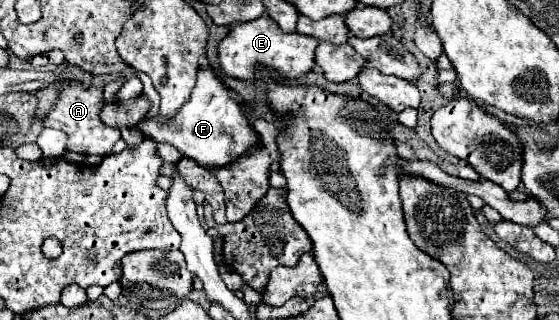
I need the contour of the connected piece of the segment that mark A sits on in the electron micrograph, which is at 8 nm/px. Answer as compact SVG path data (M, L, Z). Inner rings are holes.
M65 81L61 85L61 95L57 103L49 109L49 113L43 119L43 127L59 129L69 135L67 139L67 151L75 151L81 155L109 155L115 141L121 139L121 133L117 127L109 127L99 119L99 113L103 109L103 89L101 87L85 87L81 81Z

